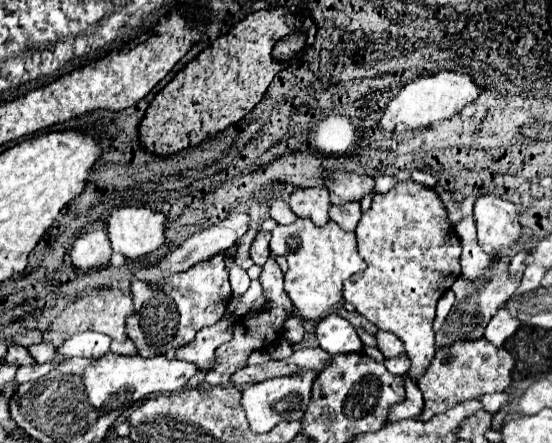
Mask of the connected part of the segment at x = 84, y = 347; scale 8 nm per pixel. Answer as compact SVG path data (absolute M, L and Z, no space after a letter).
M82 332L68 338L60 348L58 354L62 356L80 356L80 358L100 358L110 352L110 336L100 332Z

